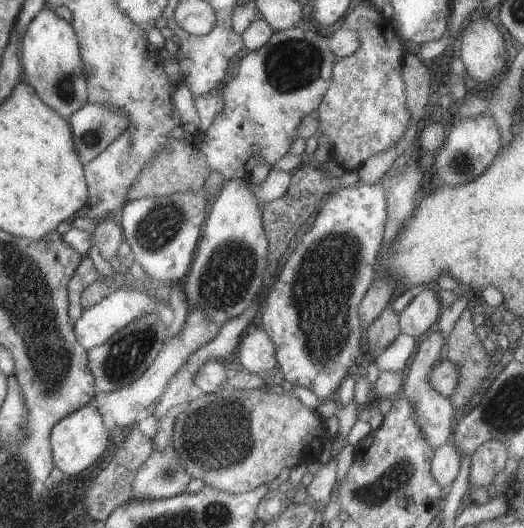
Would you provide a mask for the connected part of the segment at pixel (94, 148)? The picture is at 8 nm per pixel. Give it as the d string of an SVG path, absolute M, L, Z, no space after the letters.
M88 103L69 118L77 151L86 165L104 152L129 125L124 111Z

